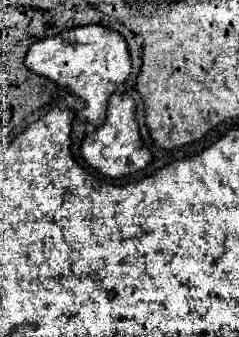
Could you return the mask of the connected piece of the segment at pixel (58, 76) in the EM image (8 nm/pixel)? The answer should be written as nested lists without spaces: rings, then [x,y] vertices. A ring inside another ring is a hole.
[[[99,24],[65,30],[57,36],[31,44],[31,48],[25,56],[25,66],[31,72],[35,72],[43,78],[49,78],[51,82],[57,82],[59,86],[63,86],[69,92],[73,92],[75,96],[79,96],[87,106],[85,118],[93,126],[103,124],[109,96],[131,74],[131,58],[127,52],[125,38],[119,32],[107,30]]]

